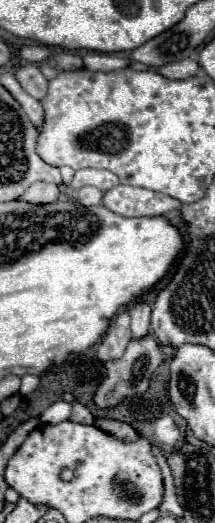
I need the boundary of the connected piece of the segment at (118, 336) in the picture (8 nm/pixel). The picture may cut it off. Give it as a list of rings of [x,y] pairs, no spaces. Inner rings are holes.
[[[120,312],[112,318],[100,346],[98,346],[98,358],[102,362],[120,358],[128,346],[128,342],[132,340],[130,334],[130,314],[128,312]]]

